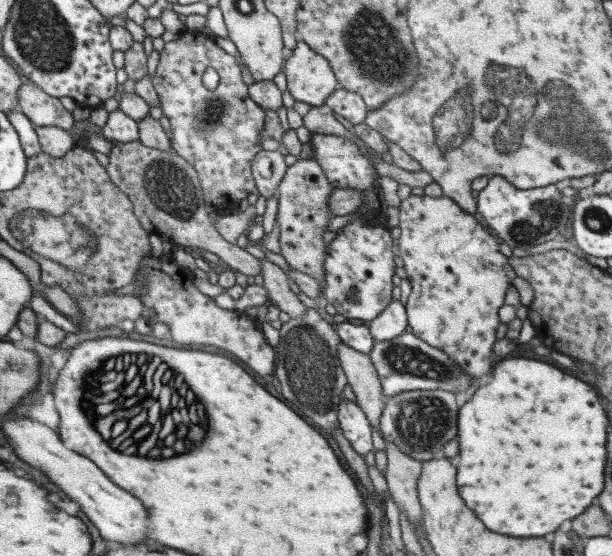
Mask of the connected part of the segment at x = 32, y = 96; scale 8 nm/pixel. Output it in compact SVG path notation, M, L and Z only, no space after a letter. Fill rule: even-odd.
M25 81L17 91L17 109L34 125L54 126L68 131L74 127L74 119L58 101L58 98L45 94L34 83Z

